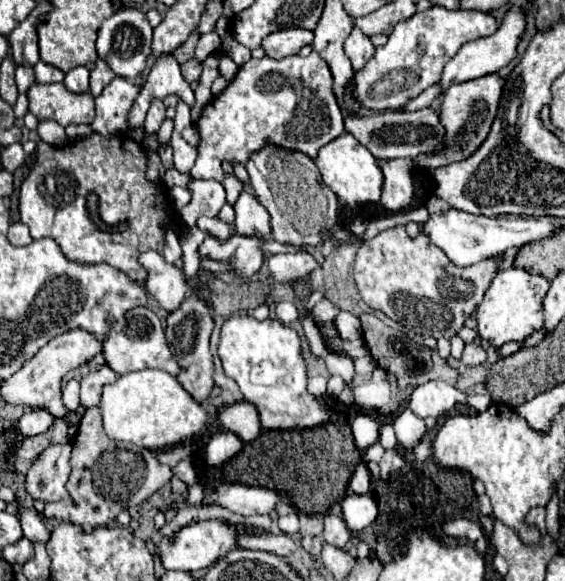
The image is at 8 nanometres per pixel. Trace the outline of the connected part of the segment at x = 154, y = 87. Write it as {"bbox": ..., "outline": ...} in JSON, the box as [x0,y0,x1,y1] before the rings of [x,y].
{"bbox":[129,55,195,131],"outline":[[[161,55],[155,61],[145,85],[141,87],[141,93],[137,95],[137,101],[133,103],[133,109],[129,109],[129,131],[143,127],[149,103],[153,99],[165,99],[167,95],[177,95],[183,103],[193,107],[195,93],[183,79],[181,65],[173,55]]]}

